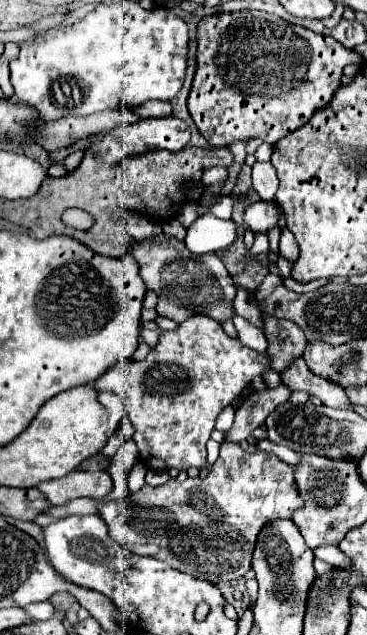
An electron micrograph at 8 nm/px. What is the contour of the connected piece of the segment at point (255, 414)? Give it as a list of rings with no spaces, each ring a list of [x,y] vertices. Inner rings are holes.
[[[280,385],[276,389],[266,389],[262,393],[252,393],[238,409],[236,409],[236,419],[232,429],[226,433],[224,441],[230,443],[240,443],[252,435],[254,429],[258,429],[264,419],[280,405],[286,403],[290,397],[288,387]]]

